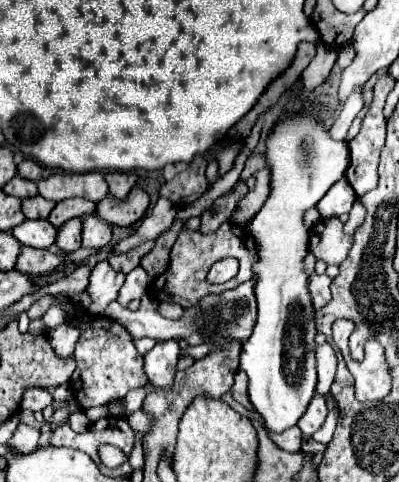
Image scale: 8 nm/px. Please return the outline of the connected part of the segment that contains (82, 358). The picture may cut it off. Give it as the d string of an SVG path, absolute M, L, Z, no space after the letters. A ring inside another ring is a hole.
M72 300L64 304L64 314L66 324L80 330L80 338L76 342L78 366L72 374L72 394L82 410L122 400L128 390L148 384L144 376L144 358L122 324L116 324L116 320L106 320L106 316L92 316L88 310L72 304Z

